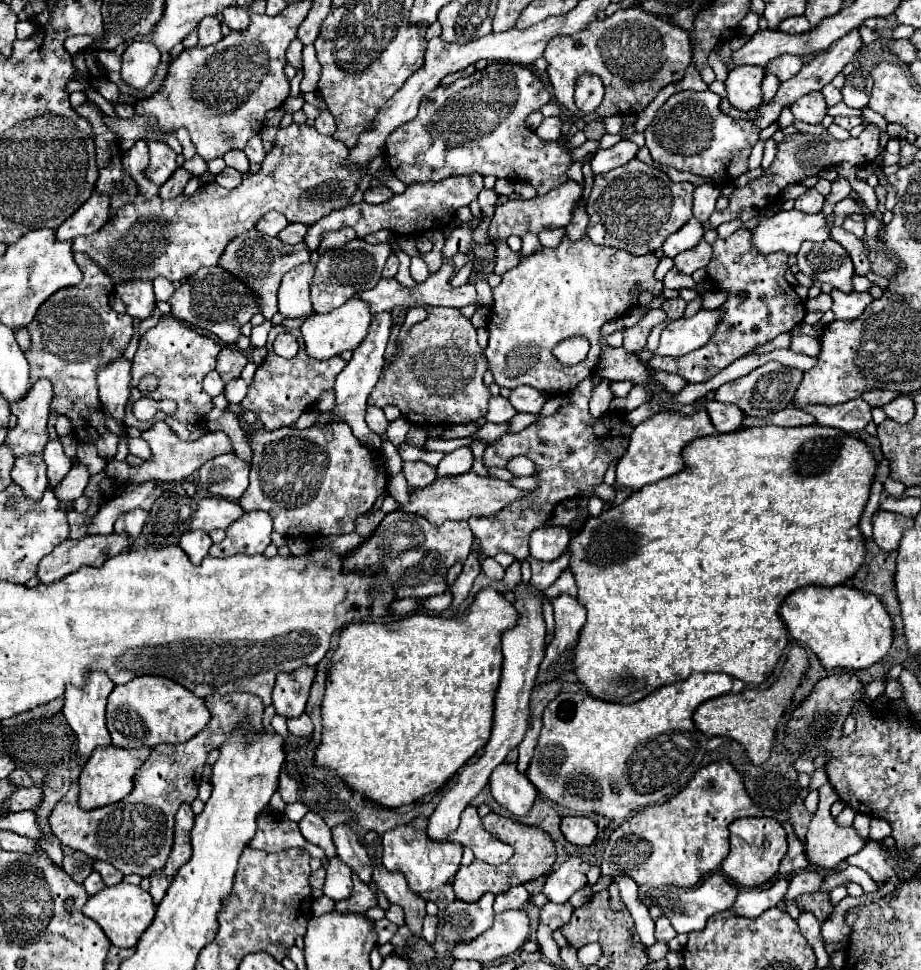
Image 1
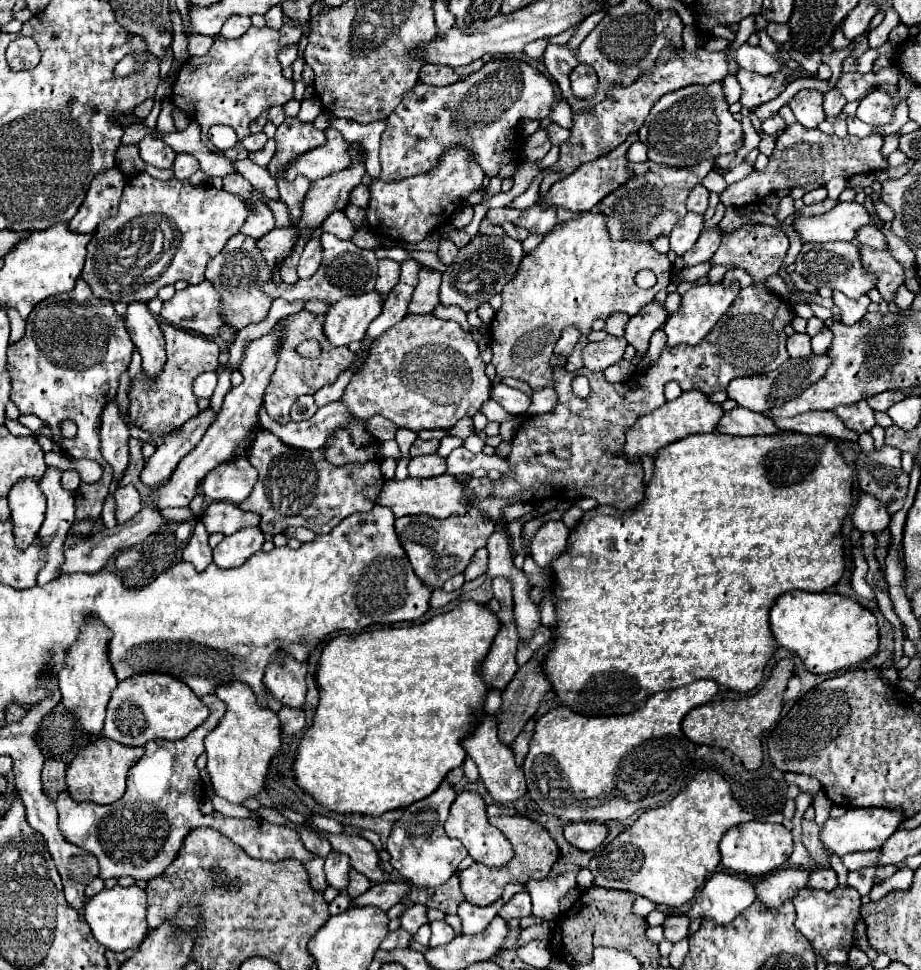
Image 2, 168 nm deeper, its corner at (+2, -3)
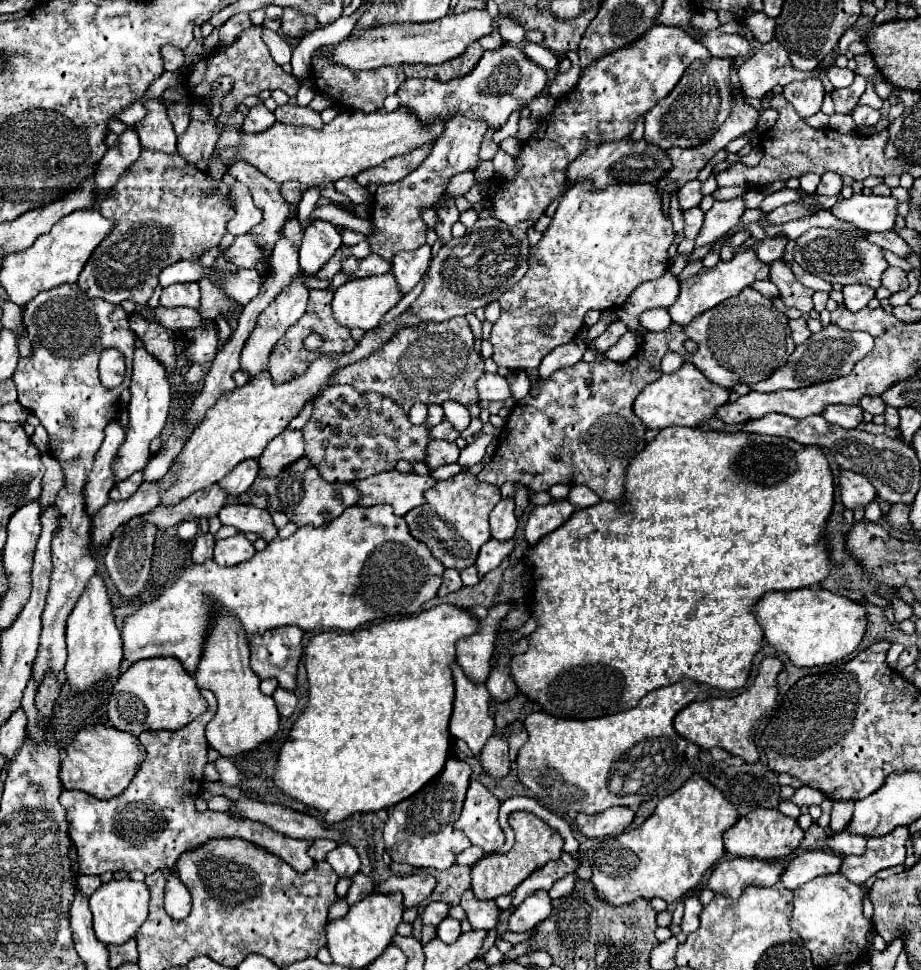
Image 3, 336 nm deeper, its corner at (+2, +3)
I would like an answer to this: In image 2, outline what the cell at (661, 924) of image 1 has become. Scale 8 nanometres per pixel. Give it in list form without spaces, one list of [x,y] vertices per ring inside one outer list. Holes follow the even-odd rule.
[[[672,915],[672,917],[666,919],[666,923],[662,927],[664,927],[666,939],[672,941],[672,943],[676,943],[676,941],[688,937],[688,925],[690,925],[690,921],[686,919],[686,915],[680,915],[680,917]]]

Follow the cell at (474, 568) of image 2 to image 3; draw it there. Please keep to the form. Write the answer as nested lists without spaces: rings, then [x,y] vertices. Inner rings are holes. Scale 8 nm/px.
[[[490,539],[478,553],[478,559],[476,559],[476,569],[478,569],[478,575],[486,575],[488,571],[496,569],[506,555],[510,555],[514,547],[514,541],[496,541],[496,539]]]

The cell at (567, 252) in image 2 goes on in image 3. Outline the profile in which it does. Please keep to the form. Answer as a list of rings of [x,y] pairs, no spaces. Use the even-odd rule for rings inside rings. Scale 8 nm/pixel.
[[[650,183],[610,185],[604,191],[592,191],[588,185],[572,185],[564,193],[552,223],[542,233],[538,245],[530,247],[528,271],[524,279],[520,279],[498,299],[502,313],[490,333],[490,343],[494,345],[494,363],[510,371],[536,369],[546,353],[558,345],[570,343],[576,337],[588,309],[616,309],[640,283],[660,279],[670,267],[668,247],[672,239],[672,221],[664,217],[662,201],[656,197],[656,193],[652,193]]]

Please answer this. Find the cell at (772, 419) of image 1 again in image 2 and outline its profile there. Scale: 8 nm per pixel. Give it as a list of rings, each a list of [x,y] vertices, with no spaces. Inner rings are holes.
[[[834,411],[802,413],[790,419],[774,419],[774,423],[780,429],[798,431],[804,435],[828,435],[828,437],[836,437],[844,441],[858,441],[856,431],[844,427],[844,423],[840,423],[840,417],[836,417]]]

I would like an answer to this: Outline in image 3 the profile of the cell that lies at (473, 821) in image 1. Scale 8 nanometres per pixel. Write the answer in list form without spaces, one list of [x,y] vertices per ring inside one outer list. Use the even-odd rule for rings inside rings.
[[[472,779],[460,819],[454,823],[472,845],[478,845],[486,855],[496,853],[504,845],[504,833],[498,825],[500,801],[478,781]]]

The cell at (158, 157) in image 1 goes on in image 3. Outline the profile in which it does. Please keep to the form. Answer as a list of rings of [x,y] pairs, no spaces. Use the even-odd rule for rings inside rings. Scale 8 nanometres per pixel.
[[[144,97],[142,103],[148,109],[148,115],[140,123],[136,123],[136,131],[140,135],[142,147],[162,151],[162,153],[174,153],[176,151],[176,133],[166,115],[166,107],[162,105],[162,99]]]

